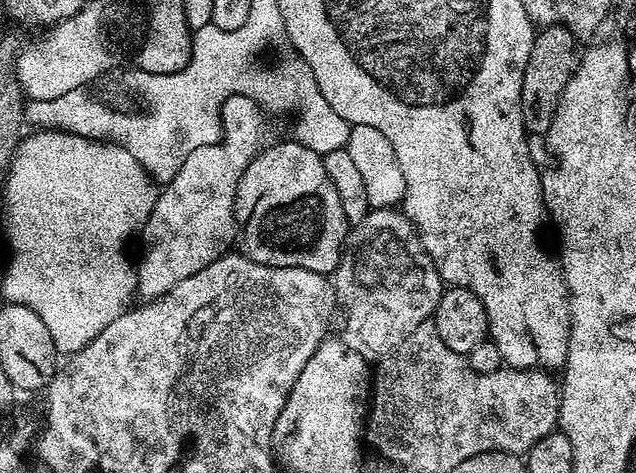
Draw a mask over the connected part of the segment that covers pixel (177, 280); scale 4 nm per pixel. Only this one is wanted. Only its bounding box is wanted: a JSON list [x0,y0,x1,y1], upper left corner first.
[137,98,267,299]

